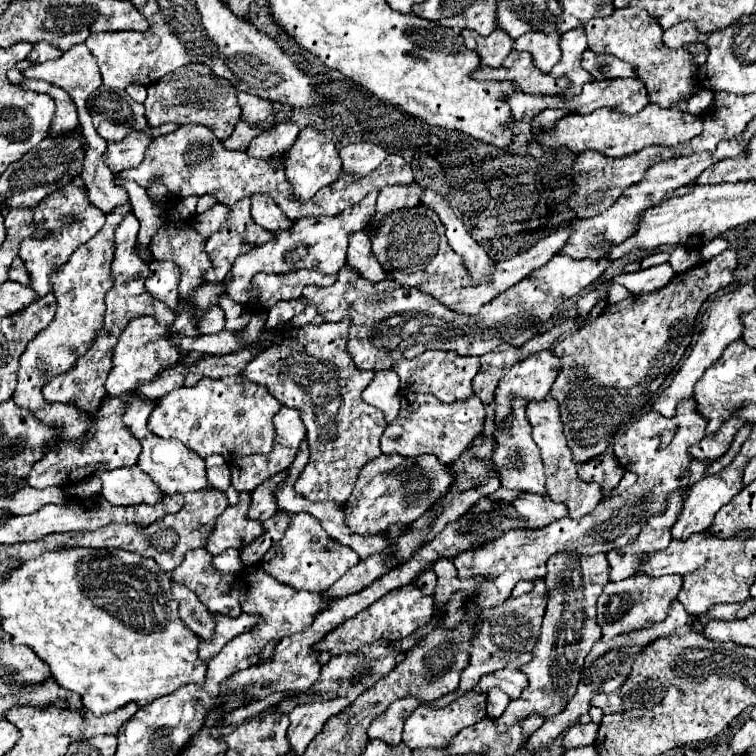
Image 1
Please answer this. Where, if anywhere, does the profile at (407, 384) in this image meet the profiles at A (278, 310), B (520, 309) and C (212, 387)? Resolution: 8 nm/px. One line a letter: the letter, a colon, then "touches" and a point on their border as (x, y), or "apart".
A: apart
B: touches (436, 350)
C: apart

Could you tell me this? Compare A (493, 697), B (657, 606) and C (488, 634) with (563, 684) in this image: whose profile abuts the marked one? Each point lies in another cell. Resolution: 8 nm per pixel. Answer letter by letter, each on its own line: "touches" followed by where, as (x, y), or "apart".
A: touches (503, 711)
B: touches (595, 610)
C: touches (543, 614)

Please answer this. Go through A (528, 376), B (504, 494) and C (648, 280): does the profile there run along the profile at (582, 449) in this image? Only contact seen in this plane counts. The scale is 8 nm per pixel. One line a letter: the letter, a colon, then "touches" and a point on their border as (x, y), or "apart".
A: touches (558, 372)
B: apart
C: touches (655, 289)

